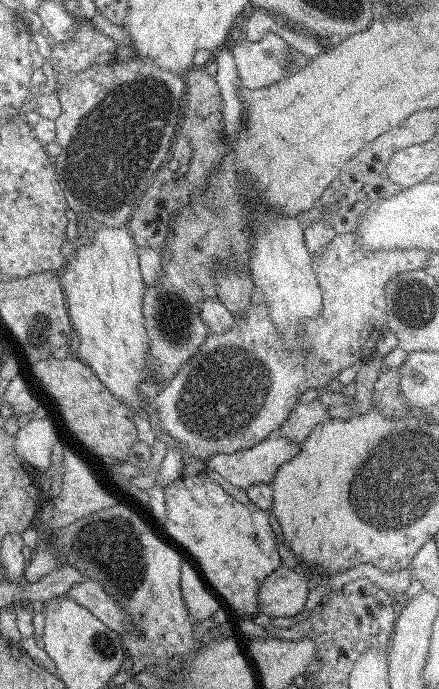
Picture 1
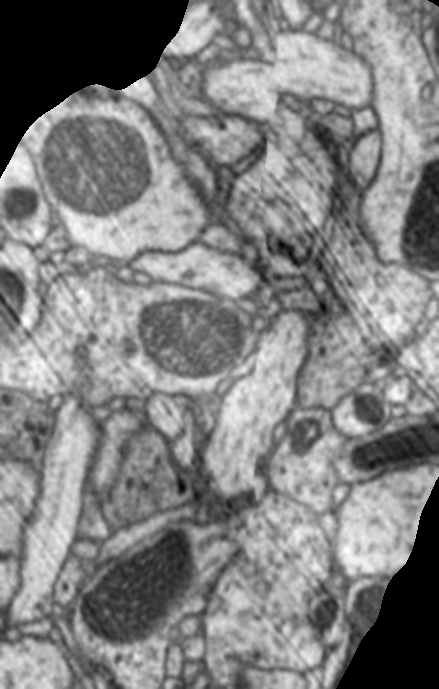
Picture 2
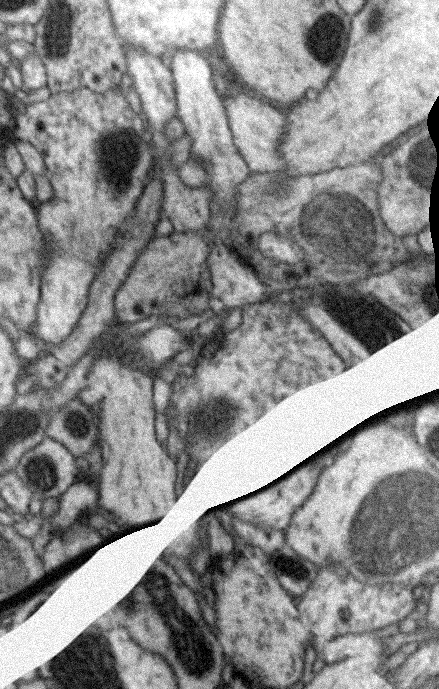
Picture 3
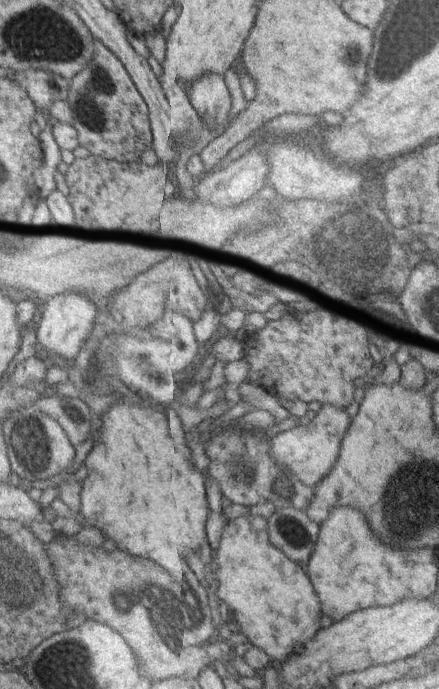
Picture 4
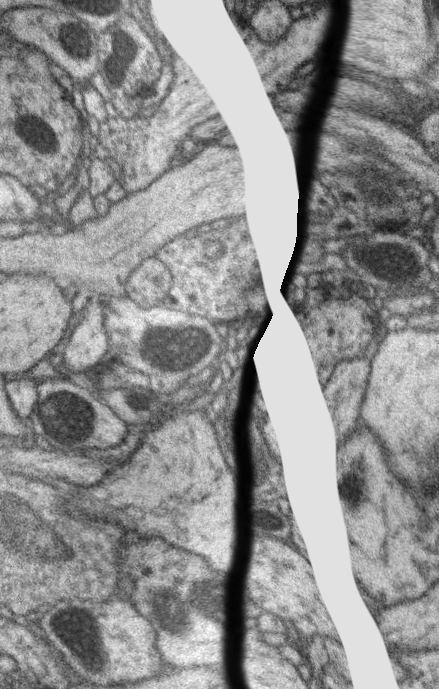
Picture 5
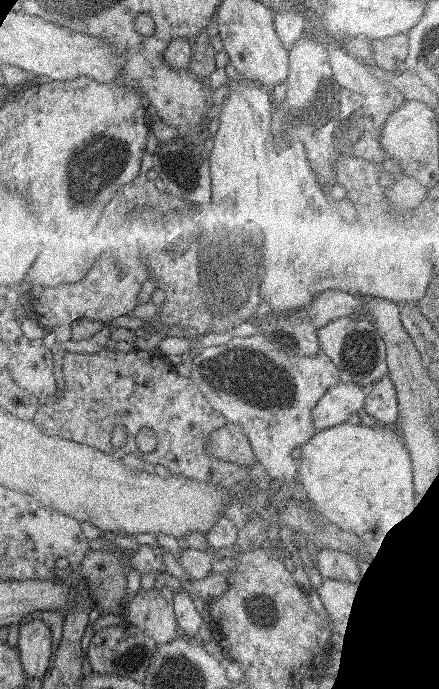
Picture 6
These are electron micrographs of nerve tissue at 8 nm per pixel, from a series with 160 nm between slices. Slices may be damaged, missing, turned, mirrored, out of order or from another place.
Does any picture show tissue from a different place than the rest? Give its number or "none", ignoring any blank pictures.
none

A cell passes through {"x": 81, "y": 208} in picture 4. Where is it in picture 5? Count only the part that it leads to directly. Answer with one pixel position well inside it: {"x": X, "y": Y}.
{"x": 141, "y": 150}

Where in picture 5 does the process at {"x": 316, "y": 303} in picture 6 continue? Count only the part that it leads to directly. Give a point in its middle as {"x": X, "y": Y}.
{"x": 32, "y": 463}

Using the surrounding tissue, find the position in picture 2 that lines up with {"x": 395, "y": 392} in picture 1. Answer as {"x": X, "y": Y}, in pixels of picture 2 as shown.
{"x": 70, "y": 231}

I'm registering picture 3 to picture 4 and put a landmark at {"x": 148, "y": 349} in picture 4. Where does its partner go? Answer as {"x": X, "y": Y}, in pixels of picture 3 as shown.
{"x": 130, "y": 333}

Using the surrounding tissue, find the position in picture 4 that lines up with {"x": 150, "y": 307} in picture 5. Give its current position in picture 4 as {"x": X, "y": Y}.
{"x": 122, "y": 324}

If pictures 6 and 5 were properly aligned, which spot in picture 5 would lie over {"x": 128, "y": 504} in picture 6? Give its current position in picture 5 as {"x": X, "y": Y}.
{"x": 197, "y": 187}

